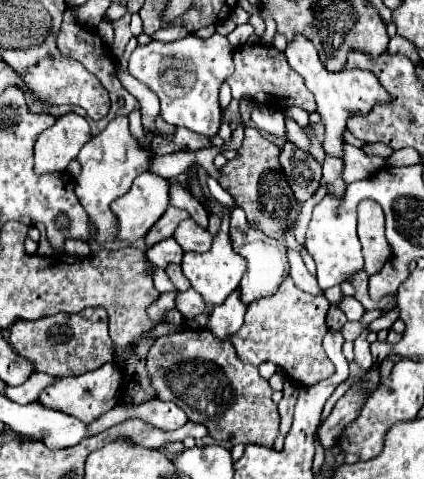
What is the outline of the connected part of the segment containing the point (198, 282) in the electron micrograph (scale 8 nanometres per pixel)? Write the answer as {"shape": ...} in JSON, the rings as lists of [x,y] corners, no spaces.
{"shape":[[[225,205],[223,207],[221,227],[217,237],[213,239],[213,247],[209,249],[209,253],[183,253],[181,261],[183,275],[189,279],[191,287],[205,299],[207,305],[221,305],[239,287],[241,275],[245,273],[245,259],[233,251],[229,241],[230,208]]]}

